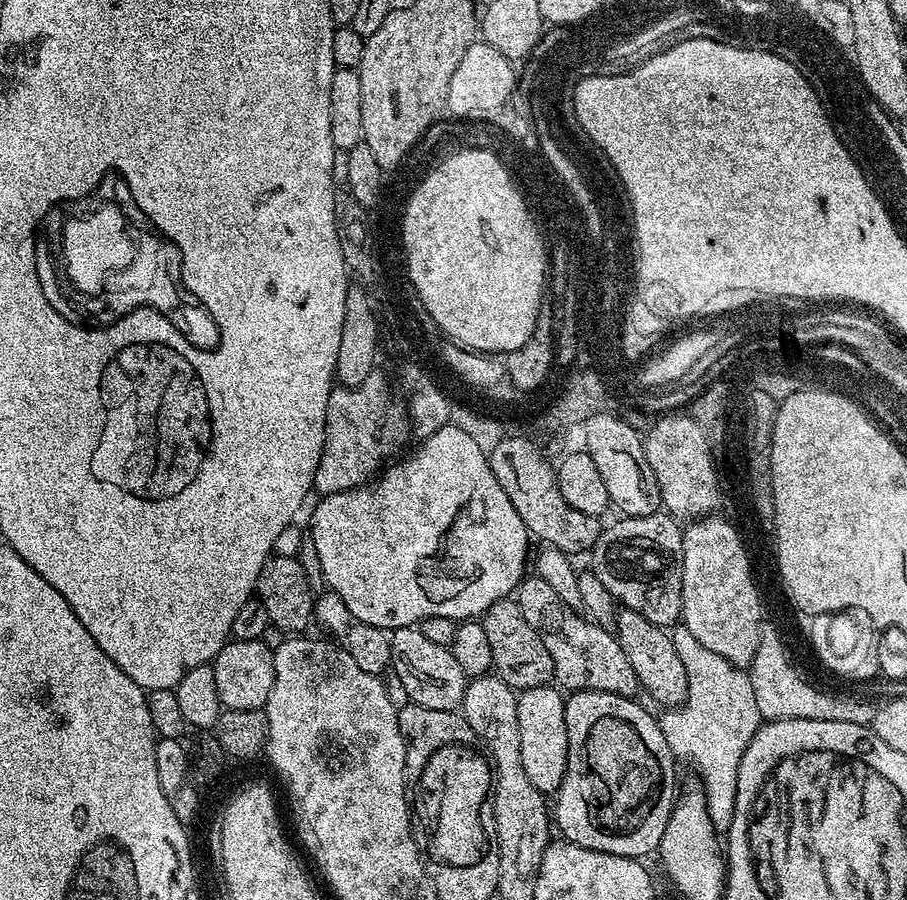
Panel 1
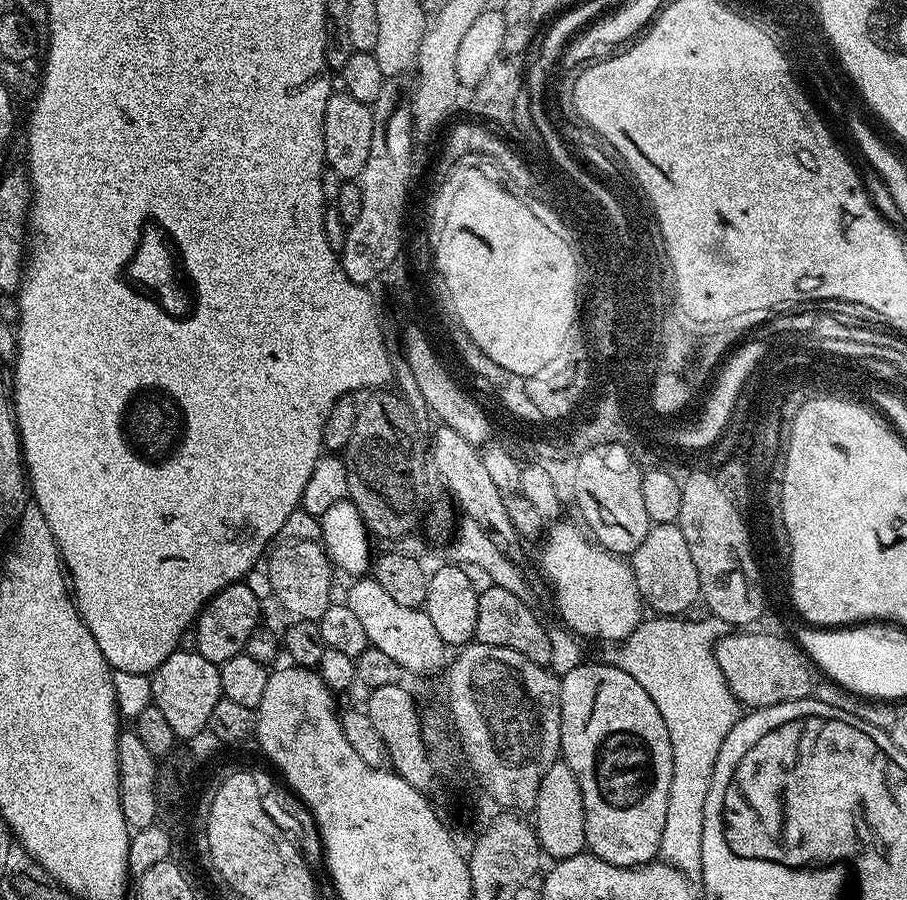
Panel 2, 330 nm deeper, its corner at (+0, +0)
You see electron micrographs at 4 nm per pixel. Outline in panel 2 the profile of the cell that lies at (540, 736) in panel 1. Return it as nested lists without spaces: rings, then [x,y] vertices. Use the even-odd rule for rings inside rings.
[[[557,762],[542,774],[542,786],[538,786],[538,798],[534,809],[534,827],[540,843],[540,851],[545,857],[552,856],[553,861],[574,858],[574,854],[586,848],[586,814],[582,802],[582,790],[574,770],[563,762]]]

